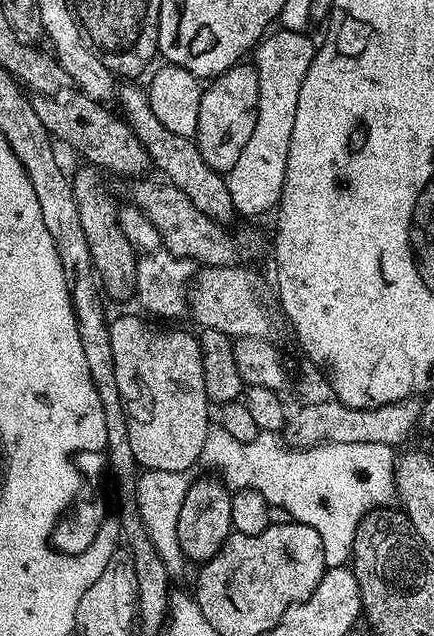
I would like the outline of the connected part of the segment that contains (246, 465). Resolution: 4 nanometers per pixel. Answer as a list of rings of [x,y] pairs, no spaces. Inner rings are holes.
[[[219,425],[208,428],[206,445],[202,456],[203,466],[208,466],[229,488],[248,488],[262,493],[272,509],[281,507],[289,520],[304,523],[322,537],[324,561],[328,567],[343,567],[351,560],[352,546],[358,525],[375,507],[384,507],[397,498],[396,460],[397,452],[386,445],[373,443],[319,443],[313,447],[293,447],[274,432],[261,431],[260,435],[247,443],[238,441]]]

